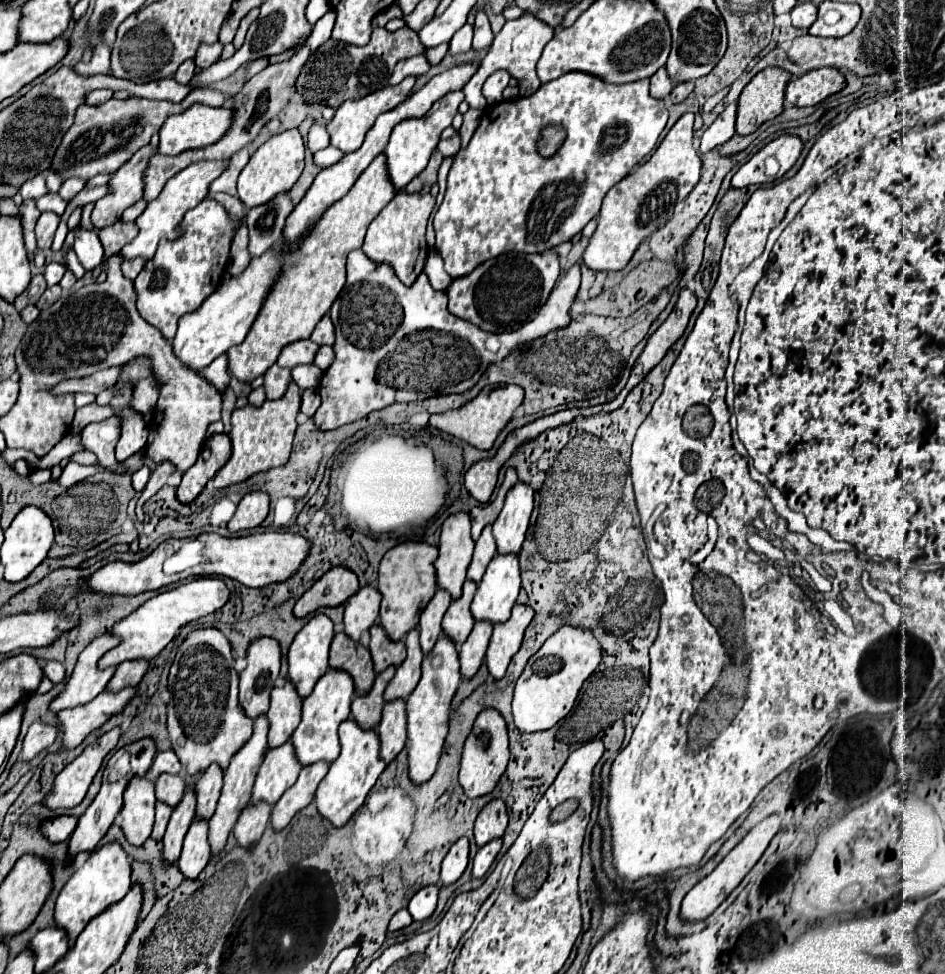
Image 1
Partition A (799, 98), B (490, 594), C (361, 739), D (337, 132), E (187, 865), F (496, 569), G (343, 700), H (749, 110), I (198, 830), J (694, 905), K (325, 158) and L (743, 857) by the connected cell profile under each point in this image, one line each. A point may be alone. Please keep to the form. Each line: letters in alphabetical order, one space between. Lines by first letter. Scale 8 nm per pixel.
A
B F
C
D
E I
G
H
J L
K

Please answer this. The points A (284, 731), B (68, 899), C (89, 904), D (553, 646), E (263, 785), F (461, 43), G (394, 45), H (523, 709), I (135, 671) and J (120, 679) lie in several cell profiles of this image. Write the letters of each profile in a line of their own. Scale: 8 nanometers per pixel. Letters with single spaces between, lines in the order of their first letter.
A
B C
D H
E
F
G
I J

